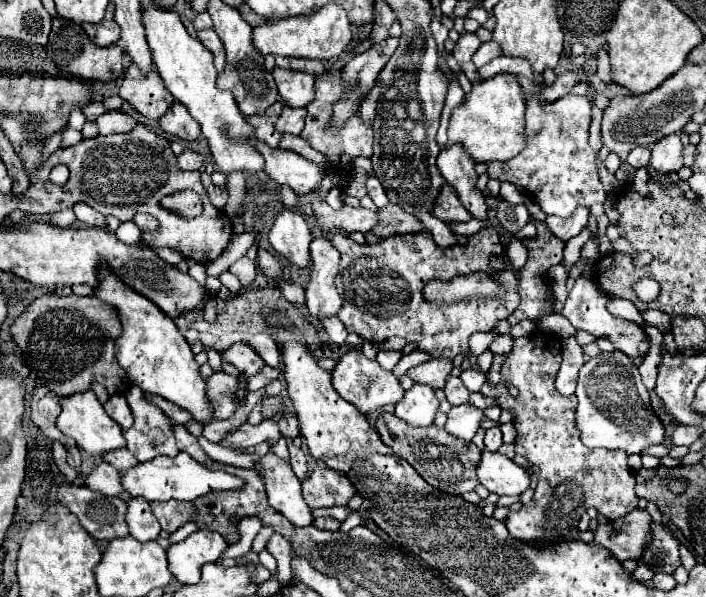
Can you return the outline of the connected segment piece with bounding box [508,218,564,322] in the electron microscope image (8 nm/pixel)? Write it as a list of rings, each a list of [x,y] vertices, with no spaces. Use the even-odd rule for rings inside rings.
[[[530,218],[530,222],[534,222],[536,226],[540,226],[538,234],[532,236],[532,238],[524,238],[524,246],[528,248],[528,262],[520,268],[520,306],[514,310],[514,314],[508,316],[508,322],[518,322],[518,320],[538,320],[540,316],[548,314],[550,308],[552,308],[552,294],[548,290],[548,280],[546,280],[546,274],[548,274],[548,268],[552,264],[558,264],[562,262],[562,250],[564,250],[564,242],[560,242],[554,234],[548,234],[548,230],[544,230],[544,222],[536,222],[534,218]]]

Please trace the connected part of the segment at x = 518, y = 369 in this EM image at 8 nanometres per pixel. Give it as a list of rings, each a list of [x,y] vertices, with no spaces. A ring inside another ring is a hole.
[[[516,338],[512,352],[506,356],[502,364],[502,376],[520,390],[518,398],[512,398],[508,394],[508,388],[504,384],[484,384],[482,394],[494,396],[500,404],[500,408],[516,410],[514,428],[518,432],[516,444],[526,448],[526,460],[538,470],[538,486],[534,492],[534,498],[528,506],[522,506],[518,512],[508,512],[506,516],[506,528],[510,536],[518,542],[532,542],[532,544],[560,544],[576,540],[578,536],[578,522],[582,512],[586,512],[586,506],[594,506],[598,512],[614,521],[628,512],[632,512],[638,504],[638,496],[634,492],[634,474],[630,472],[626,464],[626,452],[624,450],[606,450],[606,448],[586,448],[580,442],[580,434],[576,430],[574,412],[576,412],[576,396],[562,396],[556,392],[554,380],[560,370],[560,342],[542,342],[542,338]]]

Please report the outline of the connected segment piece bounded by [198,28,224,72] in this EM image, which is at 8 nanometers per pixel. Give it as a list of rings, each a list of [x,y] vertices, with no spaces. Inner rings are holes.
[[[210,28],[210,30],[200,30],[198,32],[198,40],[214,54],[214,66],[218,72],[224,70],[224,46],[218,38],[218,34]]]

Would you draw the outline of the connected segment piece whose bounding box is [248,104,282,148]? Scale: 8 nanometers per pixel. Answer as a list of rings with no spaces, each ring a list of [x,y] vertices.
[[[272,104],[264,114],[248,118],[248,122],[254,126],[256,138],[258,138],[260,142],[268,144],[270,148],[278,148],[278,146],[280,146],[280,140],[282,140],[282,134],[274,128],[278,116],[280,116],[280,114],[278,114],[278,104]]]

